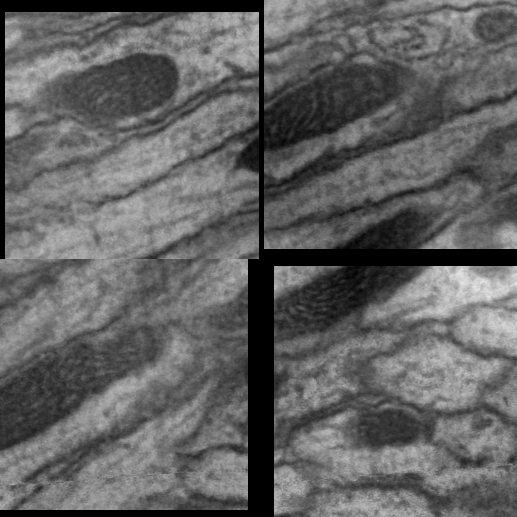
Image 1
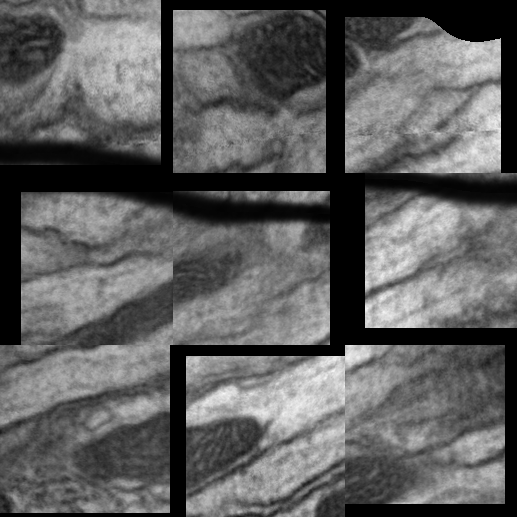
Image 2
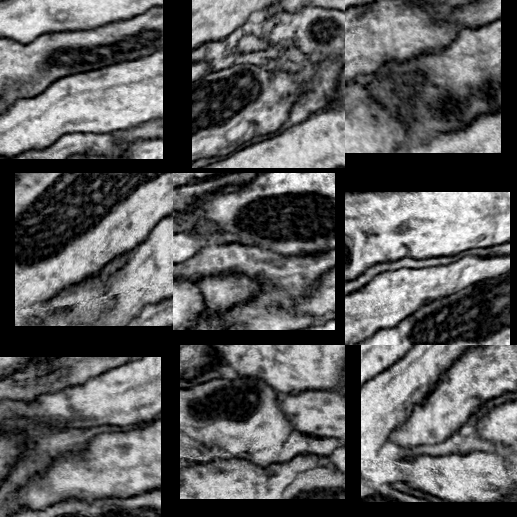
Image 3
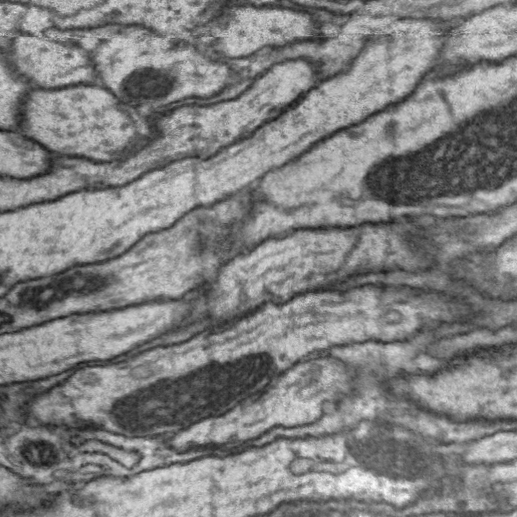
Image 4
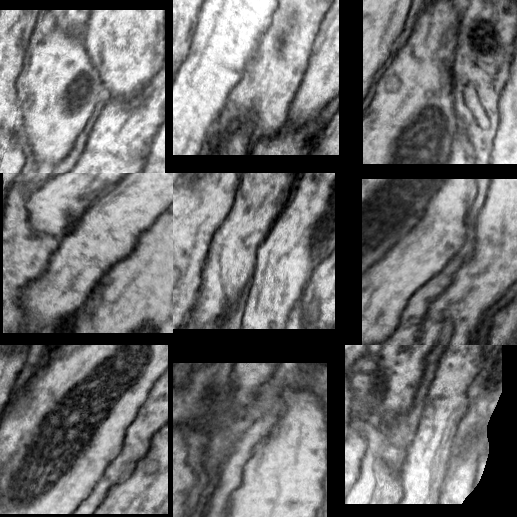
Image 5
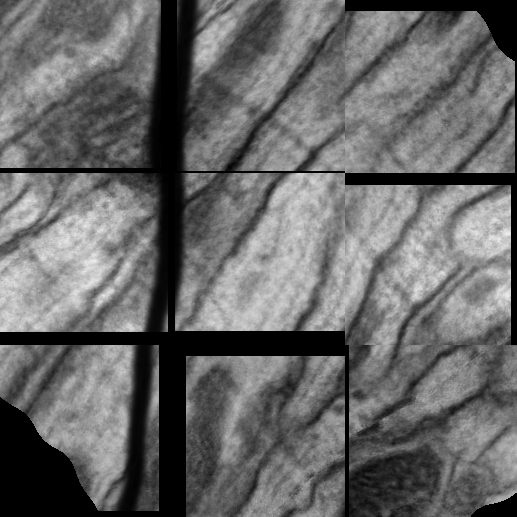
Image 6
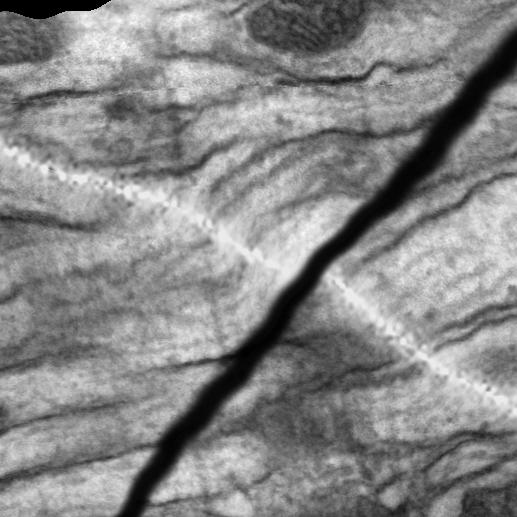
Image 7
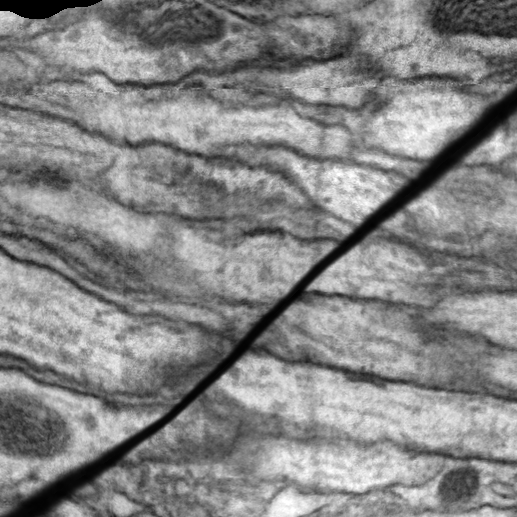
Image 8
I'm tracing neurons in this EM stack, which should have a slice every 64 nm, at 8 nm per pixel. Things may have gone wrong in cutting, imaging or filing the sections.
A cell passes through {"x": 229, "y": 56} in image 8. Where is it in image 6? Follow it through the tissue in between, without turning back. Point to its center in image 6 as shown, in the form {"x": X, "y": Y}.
{"x": 375, "y": 490}

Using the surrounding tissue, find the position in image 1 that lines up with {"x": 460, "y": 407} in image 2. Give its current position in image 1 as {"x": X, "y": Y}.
{"x": 25, "y": 155}

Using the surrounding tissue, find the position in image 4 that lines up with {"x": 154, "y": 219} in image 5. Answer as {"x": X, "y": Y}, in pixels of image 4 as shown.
{"x": 268, "y": 165}

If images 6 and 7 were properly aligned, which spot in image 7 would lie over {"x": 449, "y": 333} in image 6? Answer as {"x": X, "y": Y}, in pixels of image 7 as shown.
{"x": 165, "y": 128}

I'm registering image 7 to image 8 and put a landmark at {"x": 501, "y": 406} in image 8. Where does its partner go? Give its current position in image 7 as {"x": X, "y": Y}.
{"x": 33, "y": 481}

